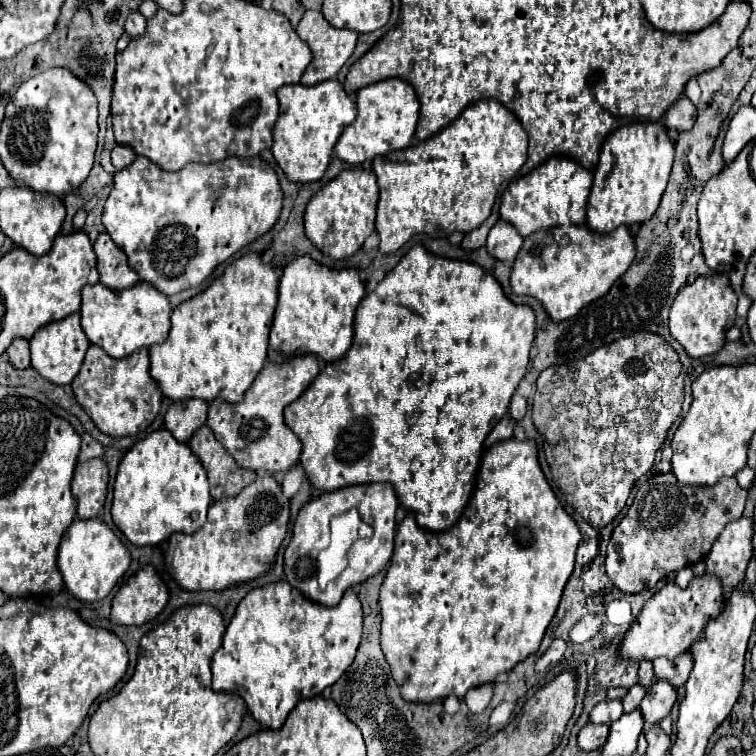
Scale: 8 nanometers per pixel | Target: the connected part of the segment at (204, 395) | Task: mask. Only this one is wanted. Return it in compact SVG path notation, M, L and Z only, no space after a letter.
M249 252L229 264L225 272L207 290L179 304L171 314L171 330L167 340L149 348L151 376L155 378L163 394L175 402L187 398L201 398L207 402L223 398L231 404L241 402L267 360L269 330L277 308L277 288L279 274L275 272L275 268L263 262L261 254Z

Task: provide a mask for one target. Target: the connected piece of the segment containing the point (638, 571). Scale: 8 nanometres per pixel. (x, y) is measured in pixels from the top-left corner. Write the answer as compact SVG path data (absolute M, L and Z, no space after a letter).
M673 472L655 474L639 486L631 508L613 530L607 546L607 576L625 594L653 588L661 578L697 564L723 532L725 524L743 514L747 490L735 478L715 486L681 486Z

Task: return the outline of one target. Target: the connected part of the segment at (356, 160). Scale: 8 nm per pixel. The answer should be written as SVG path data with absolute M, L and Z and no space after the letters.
M389 78L377 84L369 84L359 90L357 118L341 134L335 152L347 164L363 164L365 160L373 160L377 154L403 150L413 140L417 120L419 120L419 100L411 84L407 84L401 78Z

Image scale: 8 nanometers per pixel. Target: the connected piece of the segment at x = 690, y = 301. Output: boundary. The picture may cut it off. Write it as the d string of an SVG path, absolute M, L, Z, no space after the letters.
M721 274L697 276L693 284L685 284L677 292L671 304L669 312L671 336L693 358L717 354L725 344L725 332L735 324L735 306L737 306L737 294L733 292L727 276Z

